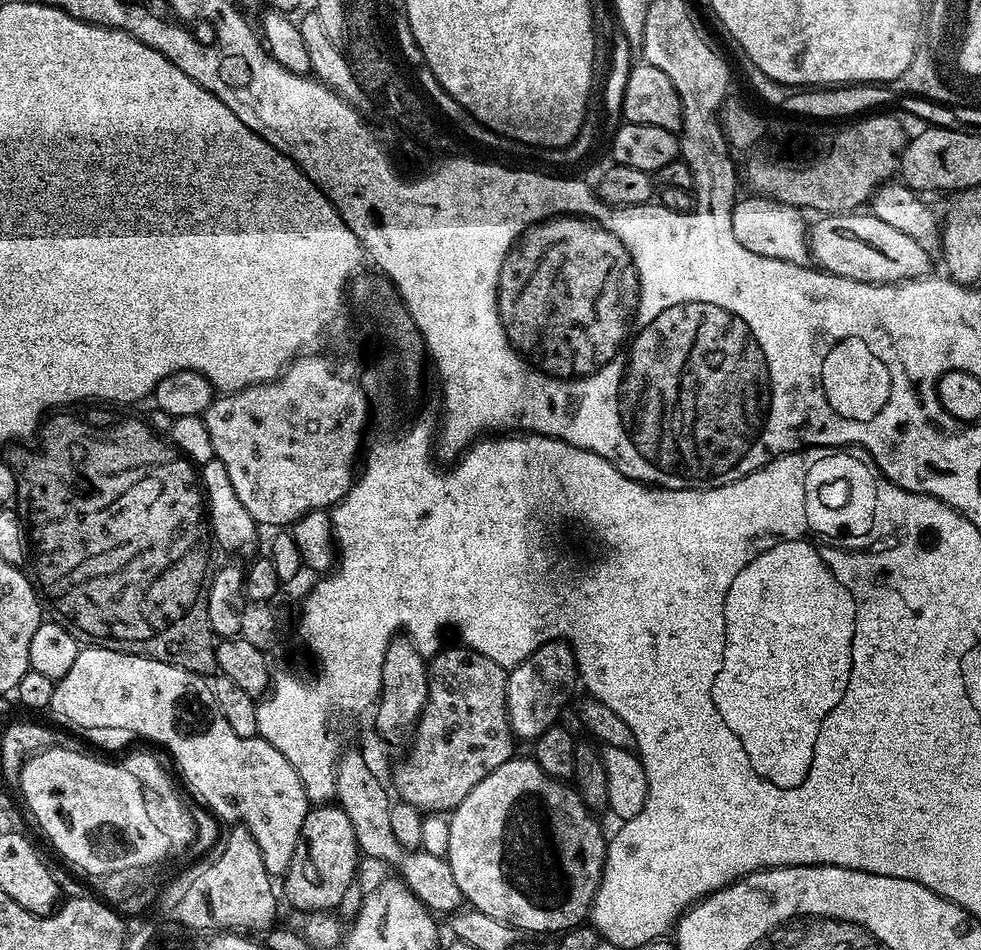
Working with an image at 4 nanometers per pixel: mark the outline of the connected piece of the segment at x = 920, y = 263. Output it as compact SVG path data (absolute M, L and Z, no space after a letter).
M871 212L826 214L816 220L808 230L808 247L821 271L871 284L920 279L933 273L929 249Z

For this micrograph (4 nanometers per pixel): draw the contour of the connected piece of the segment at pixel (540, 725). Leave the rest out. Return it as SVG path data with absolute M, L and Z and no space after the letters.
M551 640L508 672L506 710L513 736L521 741L535 742L547 728L559 721L556 719L559 718L560 711L567 706L572 691L578 688L576 662L576 655L567 642Z

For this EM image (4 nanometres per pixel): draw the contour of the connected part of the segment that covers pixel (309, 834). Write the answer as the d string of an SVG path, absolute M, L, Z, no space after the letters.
M332 802L309 807L302 822L294 858L282 877L289 902L300 914L339 909L342 894L353 887L355 880L352 879L356 876L360 860L362 861L362 853L354 838L354 826L350 826L350 818L343 809Z

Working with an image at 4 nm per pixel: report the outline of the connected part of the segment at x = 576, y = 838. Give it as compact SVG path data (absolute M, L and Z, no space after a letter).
M513 758L508 760L502 766L498 766L498 770L486 774L486 778L482 778L482 782L478 782L478 786L474 786L474 790L470 790L470 794L466 794L466 798L462 798L459 806L453 808L450 813L448 821L450 842L448 843L446 859L450 870L454 870L454 879L458 882L458 890L462 890L465 901L471 907L482 910L482 914L490 914L490 918L498 918L508 924L512 924L524 934L528 934L528 932L556 932L555 934L563 934L583 925L589 915L592 899L595 898L596 891L600 885L600 877L604 874L606 832L604 836L599 822L595 819L599 820L592 809L584 805L584 799L580 797L579 792L576 791L571 783L555 780L553 776L546 775L536 764L535 759L519 760L519 758Z

